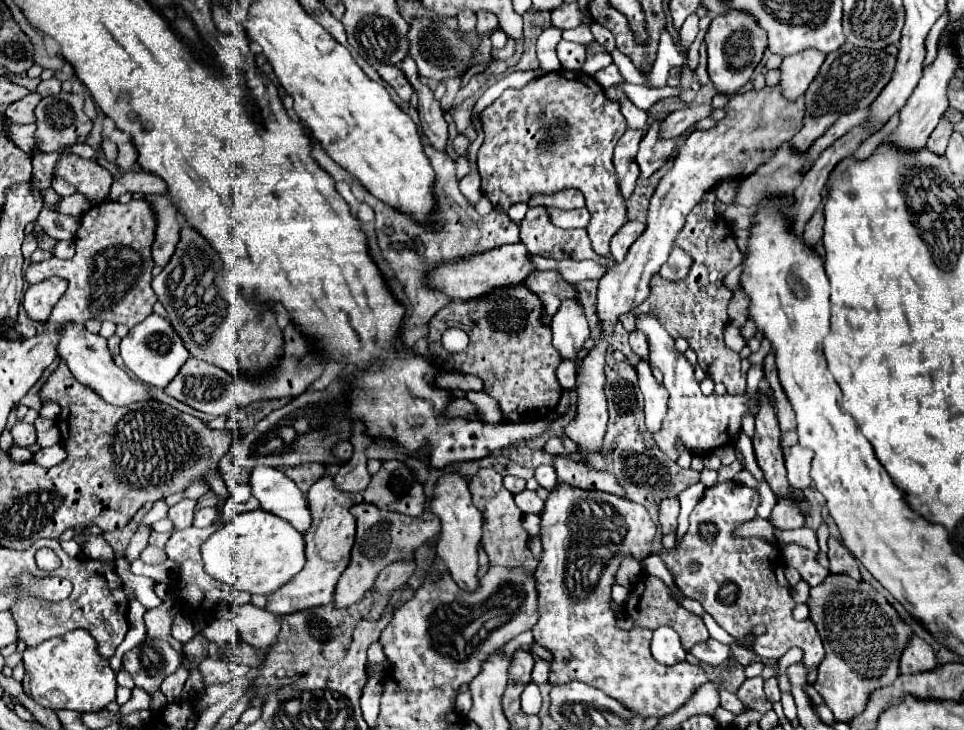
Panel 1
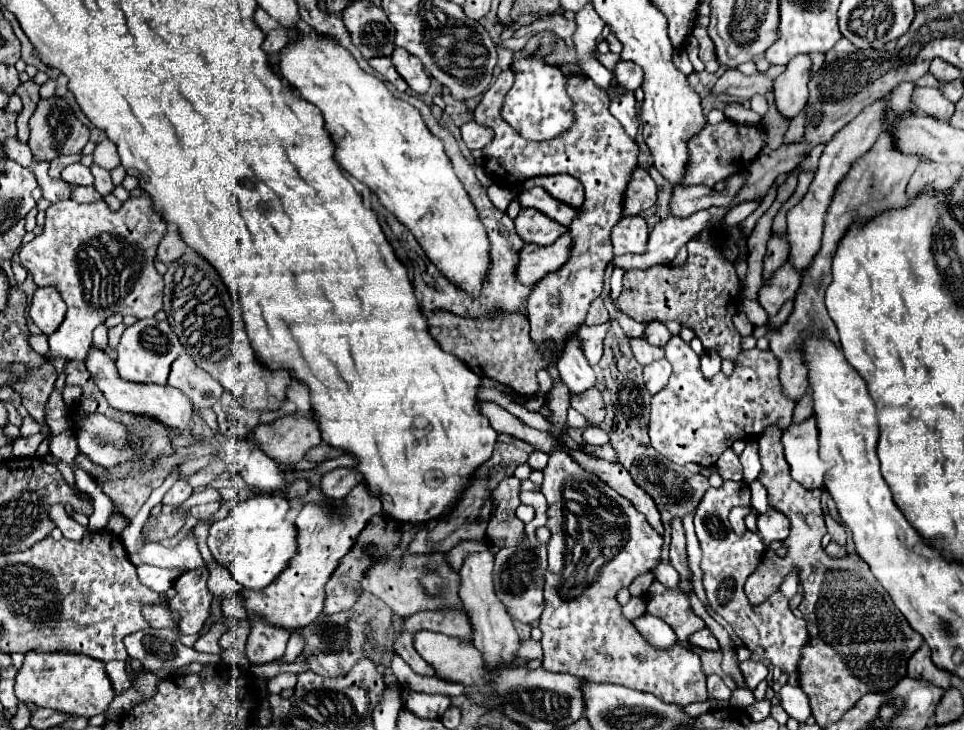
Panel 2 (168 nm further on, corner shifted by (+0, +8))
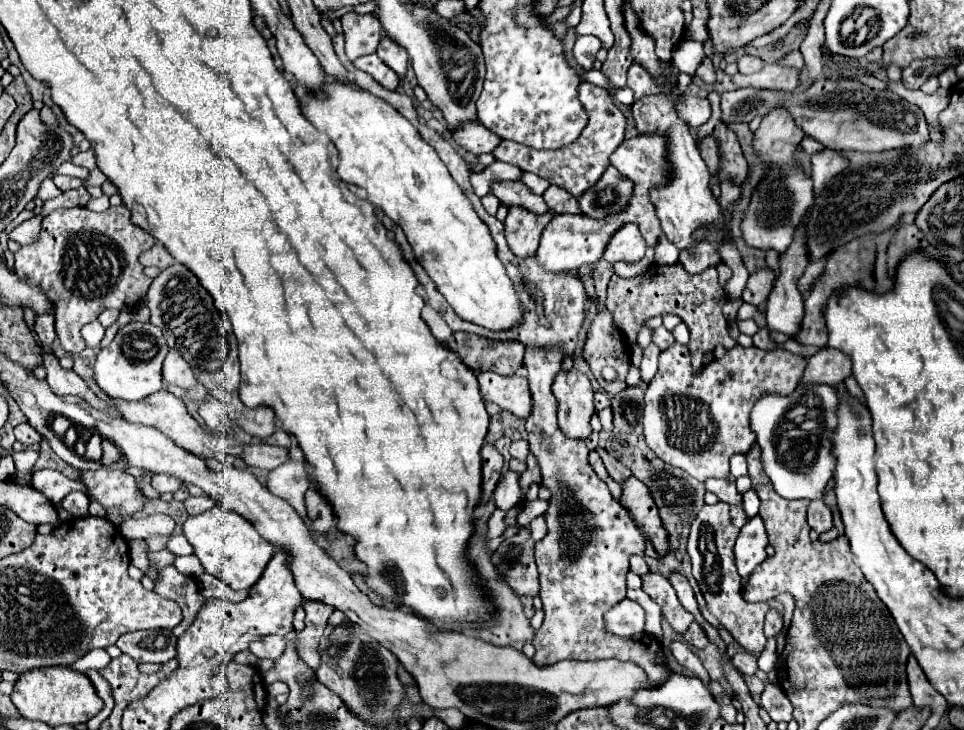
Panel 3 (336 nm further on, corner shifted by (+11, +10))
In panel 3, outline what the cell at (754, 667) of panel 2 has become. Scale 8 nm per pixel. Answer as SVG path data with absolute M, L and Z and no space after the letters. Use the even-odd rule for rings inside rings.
M740 652L740 654L734 654L732 656L732 664L736 670L740 670L742 674L754 674L758 670L756 666L756 656L750 654L750 652Z

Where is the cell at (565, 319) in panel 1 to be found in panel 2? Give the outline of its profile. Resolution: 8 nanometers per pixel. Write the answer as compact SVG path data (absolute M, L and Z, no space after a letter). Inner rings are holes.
M577 332L571 334L563 344L563 350L557 360L557 370L561 380L567 384L571 392L583 392L595 386L595 372L585 360L583 346Z

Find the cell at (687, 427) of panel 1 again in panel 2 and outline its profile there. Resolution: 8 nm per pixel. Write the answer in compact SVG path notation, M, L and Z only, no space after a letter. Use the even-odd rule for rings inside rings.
M671 336L671 340L665 344L665 358L673 366L673 374L669 378L669 384L651 398L651 420L649 420L649 438L651 446L665 458L669 458L675 464L687 464L695 462L699 466L713 466L719 458L719 454L735 440L755 438L759 436L767 426L777 424L779 428L787 428L791 424L793 416L793 402L787 402L779 390L779 362L771 354L771 350L743 350L737 358L737 366L731 376L717 374L715 378L705 380L699 370L699 356L691 350L687 342L681 340L681 336Z

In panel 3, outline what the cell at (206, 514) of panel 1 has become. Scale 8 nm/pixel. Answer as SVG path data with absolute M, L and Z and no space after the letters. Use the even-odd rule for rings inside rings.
M202 494L202 496L190 496L190 498L184 500L184 506L186 506L186 510L188 510L190 516L202 514L202 512L210 510L214 504L216 504L216 502L214 502L212 496L208 496L208 494Z

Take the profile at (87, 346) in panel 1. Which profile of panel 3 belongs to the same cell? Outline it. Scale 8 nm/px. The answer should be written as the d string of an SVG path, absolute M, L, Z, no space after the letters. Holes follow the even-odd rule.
M162 388L160 392L140 400L140 402L126 402L126 400L114 400L114 404L118 406L120 414L128 420L128 422L136 422L142 426L152 426L160 432L164 432L176 446L184 448L186 452L208 460L208 458L216 458L222 460L226 456L226 446L228 442L222 436L212 436L210 432L206 432L202 426L198 426L198 422L188 414L184 402L180 398L176 398L174 394L170 394L166 388Z

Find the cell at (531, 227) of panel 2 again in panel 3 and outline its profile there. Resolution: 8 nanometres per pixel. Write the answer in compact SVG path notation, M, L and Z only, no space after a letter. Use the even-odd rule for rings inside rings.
M512 206L504 222L506 240L508 240L510 250L520 258L534 256L540 234L546 228L546 224L552 220L552 216L554 216L552 212L534 214L522 206Z

